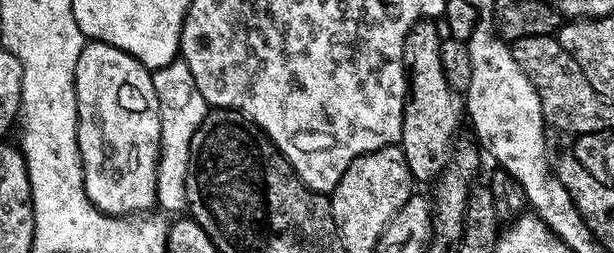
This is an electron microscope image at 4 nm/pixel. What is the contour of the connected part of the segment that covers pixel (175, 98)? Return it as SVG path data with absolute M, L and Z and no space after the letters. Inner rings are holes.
M181 58L154 69L151 77L161 118L155 203L160 209L164 208L162 209L164 213L179 214L187 207L185 170L189 170L189 142L193 142L193 134L197 134L201 122L207 117L209 105L205 102L205 98L201 98L201 90L197 90L197 82L193 82L193 70L189 70L189 66Z

